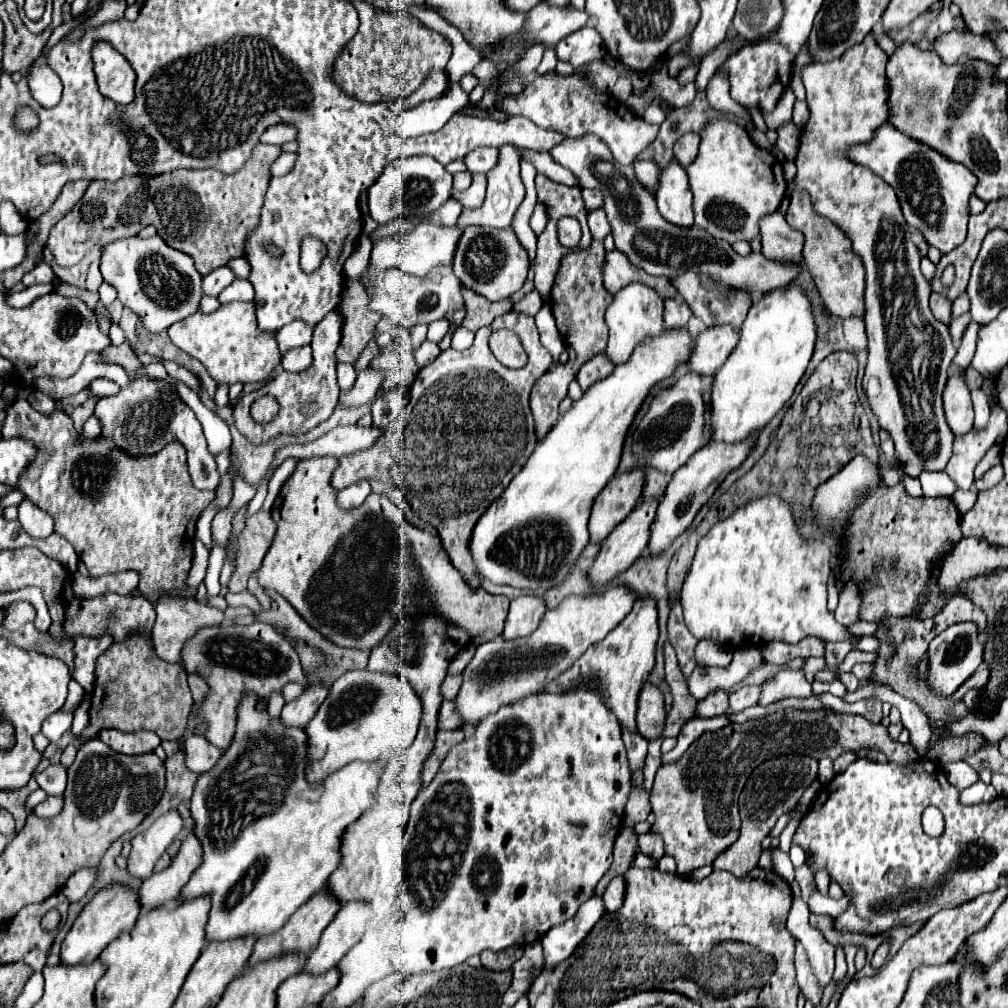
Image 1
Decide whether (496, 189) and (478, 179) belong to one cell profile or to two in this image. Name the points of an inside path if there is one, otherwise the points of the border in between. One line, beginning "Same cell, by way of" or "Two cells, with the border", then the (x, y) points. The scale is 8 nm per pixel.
Two cells, with the border (464, 209), (475, 210), (480, 208), (480, 206), (483, 206), (484, 198), (487, 194), (486, 174)

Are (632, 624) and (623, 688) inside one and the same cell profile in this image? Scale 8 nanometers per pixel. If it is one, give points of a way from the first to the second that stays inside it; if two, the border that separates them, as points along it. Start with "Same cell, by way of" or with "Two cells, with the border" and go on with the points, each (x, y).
Same cell, by way of (637, 648)

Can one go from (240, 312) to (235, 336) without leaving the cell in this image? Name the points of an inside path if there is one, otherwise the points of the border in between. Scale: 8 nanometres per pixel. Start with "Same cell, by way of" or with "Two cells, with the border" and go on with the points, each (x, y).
Same cell, by way of (234, 323)

